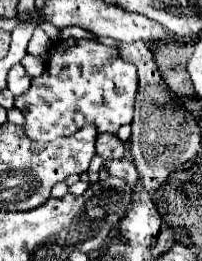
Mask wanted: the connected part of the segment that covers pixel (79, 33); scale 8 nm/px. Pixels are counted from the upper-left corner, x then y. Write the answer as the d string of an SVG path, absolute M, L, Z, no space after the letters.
M66 27L61 29L62 39L68 39L70 37L84 37L84 39L90 39L90 37L94 37L90 31L86 31L86 29L82 29L82 27Z

